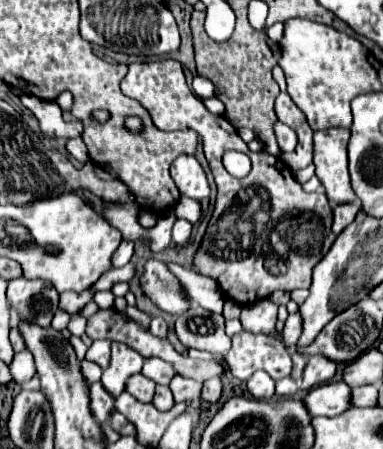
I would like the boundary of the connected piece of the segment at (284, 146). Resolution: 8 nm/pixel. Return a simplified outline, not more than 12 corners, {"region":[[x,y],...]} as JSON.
{"region":[[282,122],[274,124],[282,152],[296,148],[296,134]]}

